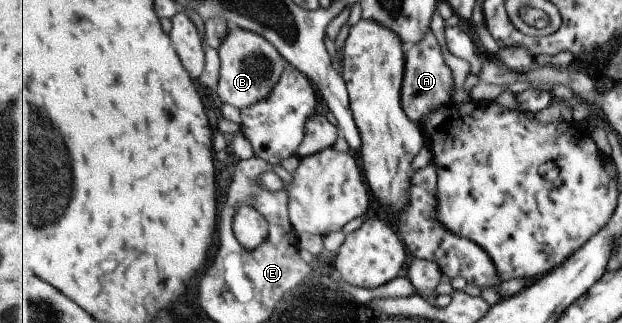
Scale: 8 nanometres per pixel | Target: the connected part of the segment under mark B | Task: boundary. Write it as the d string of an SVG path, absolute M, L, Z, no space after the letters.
M238 26L228 29L218 52L221 58L221 77L217 96L222 103L233 104L240 110L251 107L260 99L267 99L289 64L267 38Z

